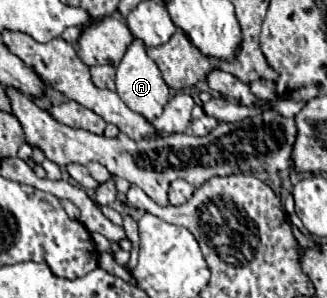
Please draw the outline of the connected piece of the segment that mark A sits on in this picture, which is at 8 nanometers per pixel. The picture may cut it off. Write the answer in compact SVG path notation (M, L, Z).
M133 40L133 44L127 48L123 60L117 66L117 94L133 112L145 116L147 120L155 120L157 116L161 116L163 106L169 102L169 88L157 64L147 56L145 44L141 40Z

